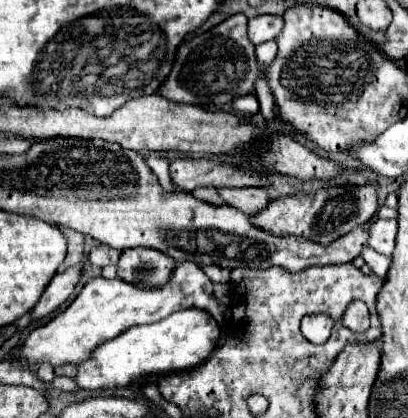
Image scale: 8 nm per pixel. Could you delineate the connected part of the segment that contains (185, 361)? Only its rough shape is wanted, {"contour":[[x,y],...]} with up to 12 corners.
{"contour":[[203,309],[131,327],[77,365],[87,391],[197,367],[221,327]]}

